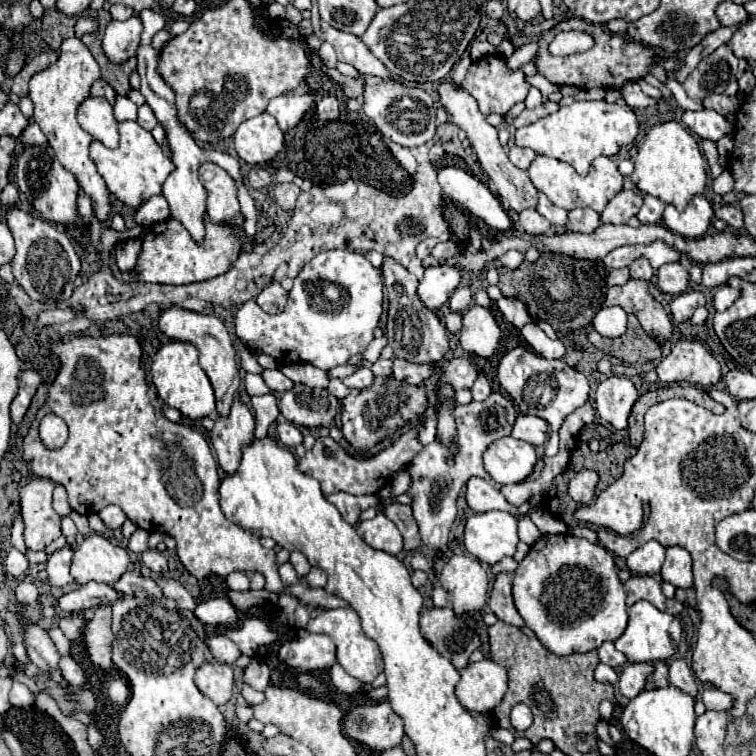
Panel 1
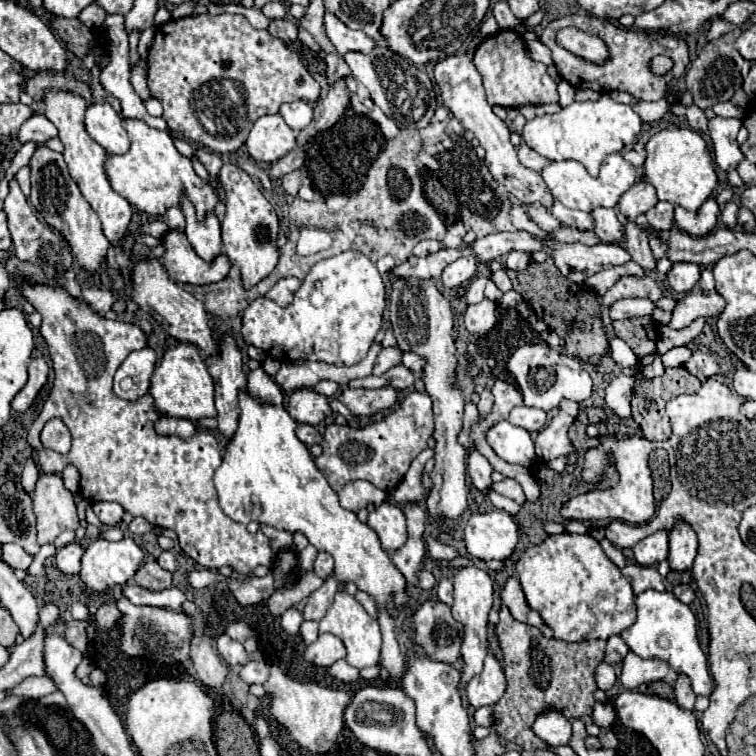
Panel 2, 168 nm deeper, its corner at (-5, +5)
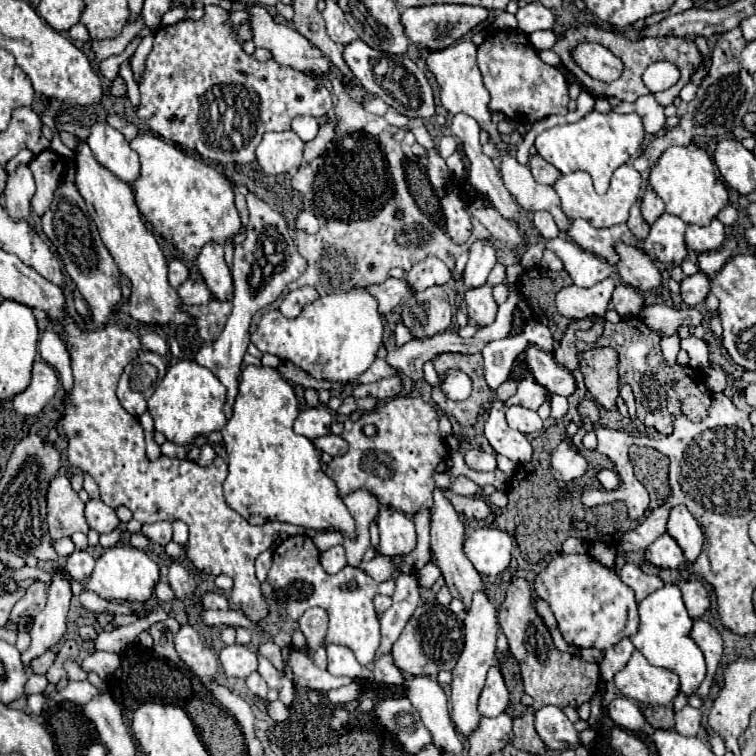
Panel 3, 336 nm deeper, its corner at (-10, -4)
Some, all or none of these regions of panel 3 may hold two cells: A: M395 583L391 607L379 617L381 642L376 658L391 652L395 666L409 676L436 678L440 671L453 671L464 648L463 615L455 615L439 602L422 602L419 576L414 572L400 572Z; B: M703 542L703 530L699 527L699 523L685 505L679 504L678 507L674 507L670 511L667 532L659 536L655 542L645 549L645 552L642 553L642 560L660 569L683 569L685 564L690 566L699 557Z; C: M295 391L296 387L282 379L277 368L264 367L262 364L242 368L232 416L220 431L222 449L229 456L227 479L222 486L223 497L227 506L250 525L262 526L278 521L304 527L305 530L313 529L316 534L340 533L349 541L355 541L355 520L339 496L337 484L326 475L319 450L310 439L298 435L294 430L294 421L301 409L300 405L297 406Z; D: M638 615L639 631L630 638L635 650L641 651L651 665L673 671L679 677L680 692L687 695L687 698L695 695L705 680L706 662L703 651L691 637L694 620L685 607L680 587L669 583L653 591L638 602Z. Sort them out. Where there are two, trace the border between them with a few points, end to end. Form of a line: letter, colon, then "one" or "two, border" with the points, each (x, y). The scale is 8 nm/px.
A: two, border (422, 603), (407, 620), (399, 636), (392, 644), (391, 651)
B: two, border (665, 532), (678, 545), (686, 563)
C: one
D: one

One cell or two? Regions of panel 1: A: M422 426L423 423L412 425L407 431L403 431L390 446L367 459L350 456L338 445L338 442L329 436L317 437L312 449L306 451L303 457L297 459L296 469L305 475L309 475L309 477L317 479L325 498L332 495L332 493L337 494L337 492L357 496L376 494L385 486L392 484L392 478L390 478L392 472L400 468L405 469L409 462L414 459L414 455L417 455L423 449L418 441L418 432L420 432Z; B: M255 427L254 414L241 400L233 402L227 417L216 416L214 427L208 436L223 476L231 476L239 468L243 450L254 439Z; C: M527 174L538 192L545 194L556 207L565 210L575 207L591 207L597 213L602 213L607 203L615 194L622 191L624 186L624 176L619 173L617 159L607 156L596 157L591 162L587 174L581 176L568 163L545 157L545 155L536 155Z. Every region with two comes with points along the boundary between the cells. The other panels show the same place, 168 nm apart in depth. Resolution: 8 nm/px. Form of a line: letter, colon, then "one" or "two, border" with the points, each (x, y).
A: one
B: one
C: one

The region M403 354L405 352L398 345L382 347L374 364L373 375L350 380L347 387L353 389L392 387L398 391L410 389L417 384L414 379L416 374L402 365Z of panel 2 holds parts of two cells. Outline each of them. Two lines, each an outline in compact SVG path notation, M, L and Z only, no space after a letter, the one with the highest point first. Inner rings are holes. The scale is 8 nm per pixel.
M398 345L388 346L388 348L382 347L374 364L373 375L382 376L389 368L400 365L403 354L405 352Z
M400 365L389 368L382 376L365 376L364 378L356 378L348 382L347 387L358 389L377 389L384 387L396 388L398 391L408 390L417 382L414 379L416 374L413 374L406 366Z

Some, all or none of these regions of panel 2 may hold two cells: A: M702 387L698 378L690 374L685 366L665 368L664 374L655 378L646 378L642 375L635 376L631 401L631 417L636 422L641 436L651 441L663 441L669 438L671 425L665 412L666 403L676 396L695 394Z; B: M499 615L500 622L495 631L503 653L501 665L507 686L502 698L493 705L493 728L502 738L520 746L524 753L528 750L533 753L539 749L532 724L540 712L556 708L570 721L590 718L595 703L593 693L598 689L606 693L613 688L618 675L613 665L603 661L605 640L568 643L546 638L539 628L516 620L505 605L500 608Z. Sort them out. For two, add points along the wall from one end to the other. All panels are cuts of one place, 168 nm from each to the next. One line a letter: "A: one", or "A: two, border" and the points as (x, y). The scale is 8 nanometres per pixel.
A: one
B: two, border (602, 660), (594, 670), (594, 681), (599, 688)

